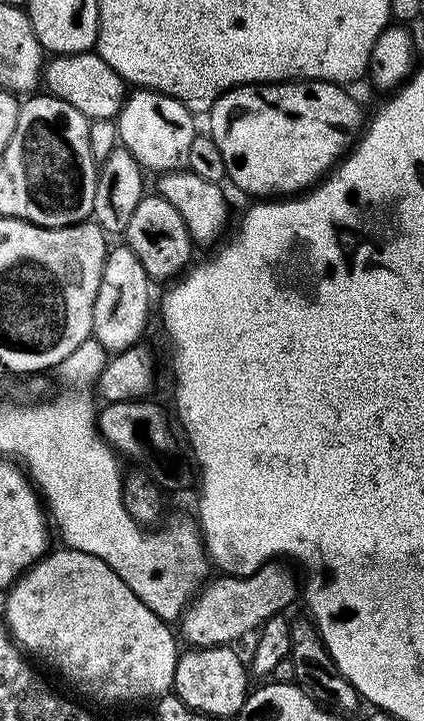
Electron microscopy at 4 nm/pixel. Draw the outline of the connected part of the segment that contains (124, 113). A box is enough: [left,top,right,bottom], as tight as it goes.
[115,88,196,174]

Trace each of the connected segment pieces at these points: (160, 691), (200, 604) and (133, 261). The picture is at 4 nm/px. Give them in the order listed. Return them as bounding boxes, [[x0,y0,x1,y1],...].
[[3,546,178,704],[178,559,298,648],[92,246,150,354]]

